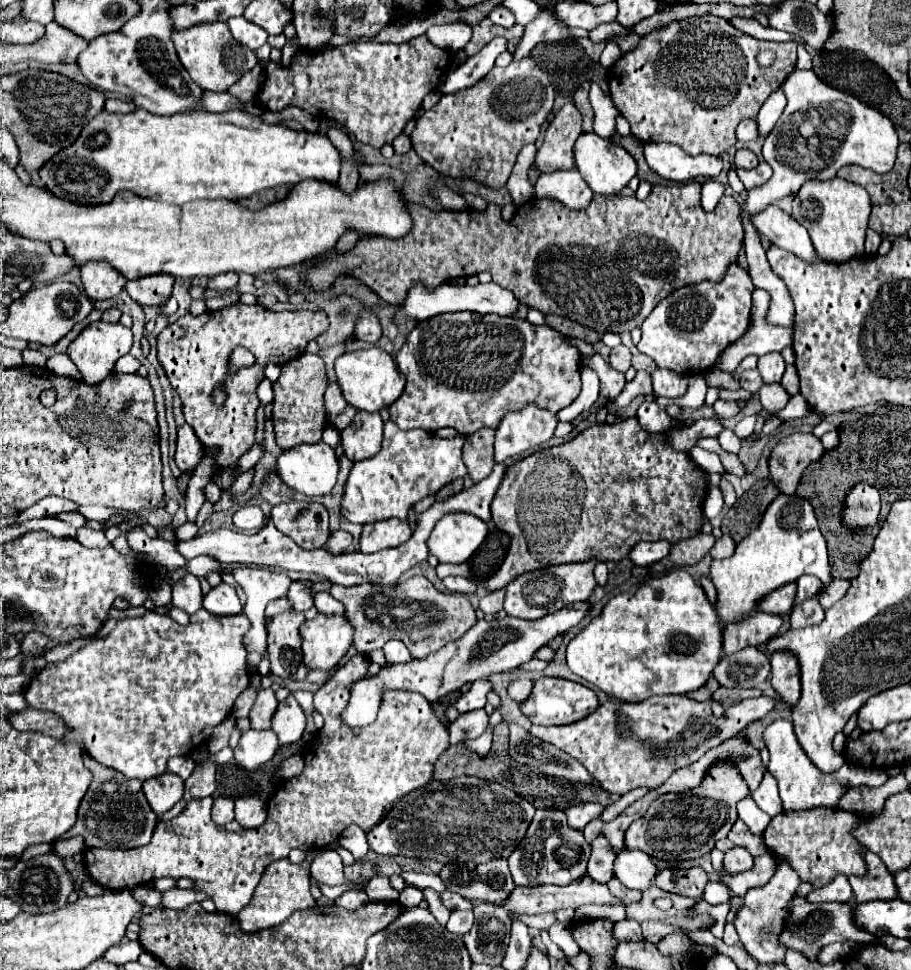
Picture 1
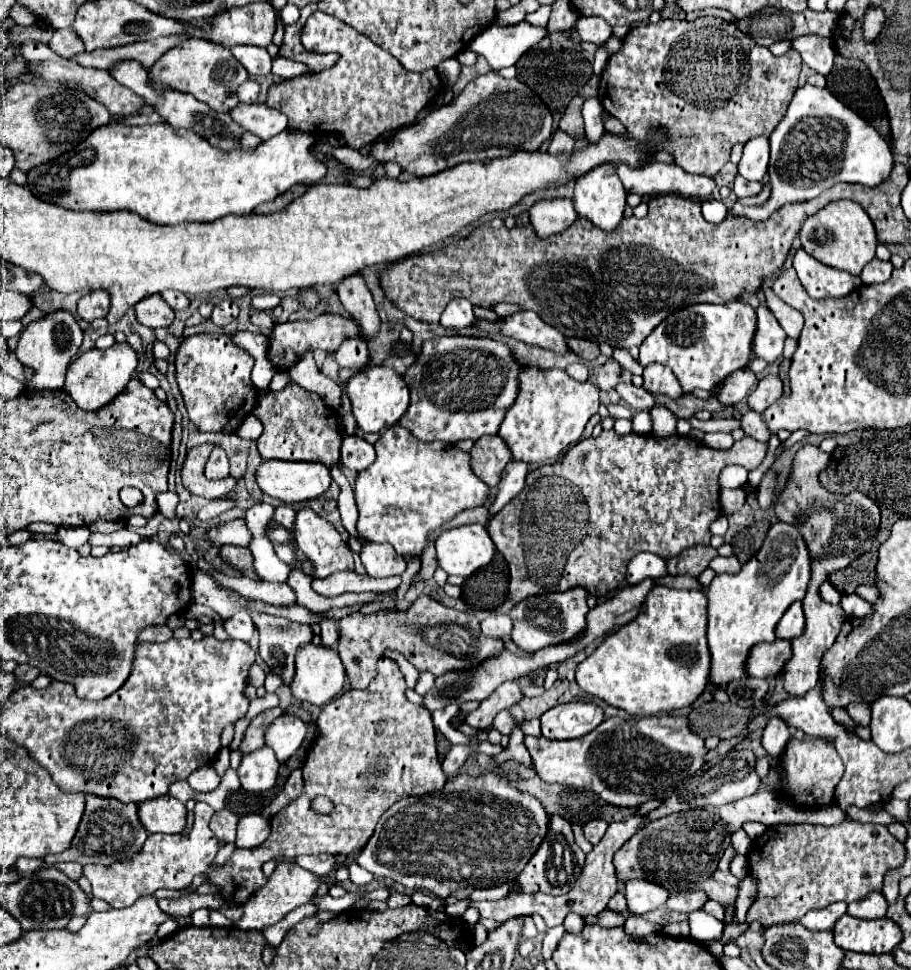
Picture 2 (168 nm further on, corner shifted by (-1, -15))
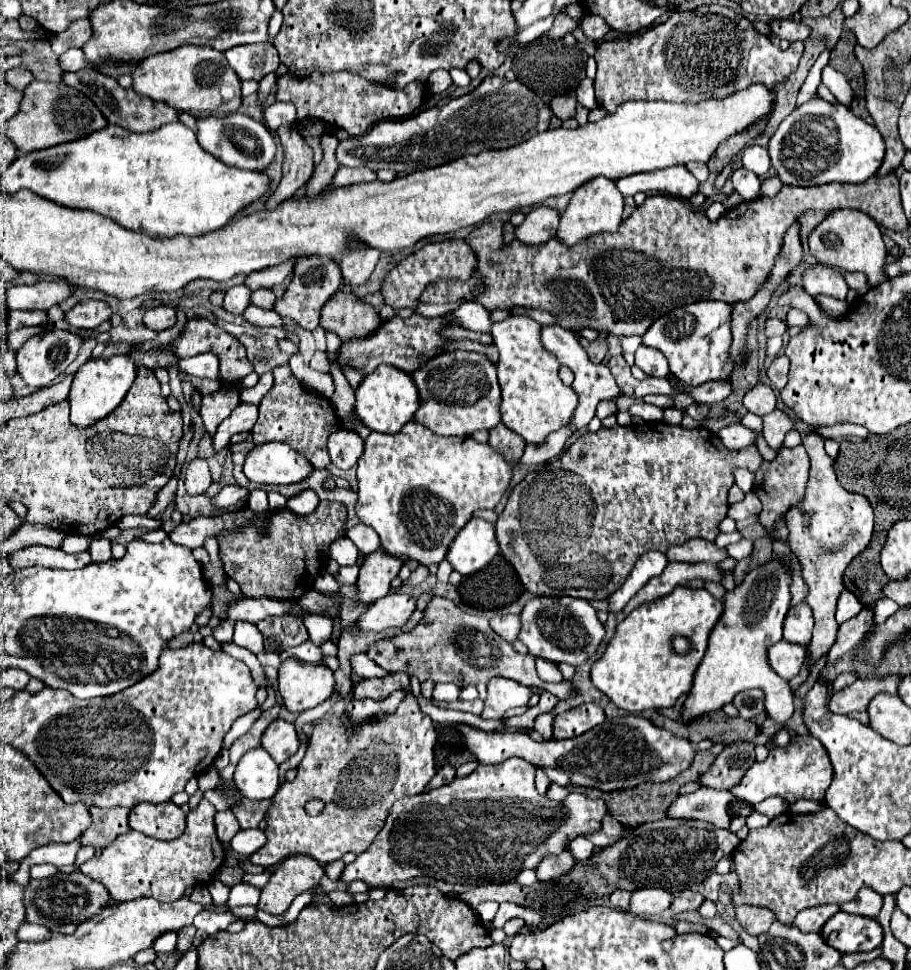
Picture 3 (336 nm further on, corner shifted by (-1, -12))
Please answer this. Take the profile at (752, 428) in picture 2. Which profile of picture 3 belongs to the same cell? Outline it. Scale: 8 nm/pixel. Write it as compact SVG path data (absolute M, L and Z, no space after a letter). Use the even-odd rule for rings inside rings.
M776 408L768 416L764 416L762 436L772 450L778 450L784 444L784 436L794 428L796 428L796 420L788 412L784 412L782 408Z

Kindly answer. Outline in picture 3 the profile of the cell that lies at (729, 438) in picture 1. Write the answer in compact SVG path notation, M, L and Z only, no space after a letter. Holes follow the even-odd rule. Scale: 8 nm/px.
M736 470L736 484L744 490L744 492L752 492L754 490L754 474L748 470Z

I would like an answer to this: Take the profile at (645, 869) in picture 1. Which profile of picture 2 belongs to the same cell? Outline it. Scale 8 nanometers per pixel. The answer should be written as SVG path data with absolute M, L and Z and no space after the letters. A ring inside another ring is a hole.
M628 879L624 885L624 895L628 901L628 909L636 915L642 915L666 903L668 889L646 879Z

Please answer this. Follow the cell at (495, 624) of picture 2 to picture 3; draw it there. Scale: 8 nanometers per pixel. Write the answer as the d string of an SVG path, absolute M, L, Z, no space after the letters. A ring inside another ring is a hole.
M506 614L506 616L496 616L490 620L492 630L502 636L506 642L514 642L520 634L520 616L516 614Z

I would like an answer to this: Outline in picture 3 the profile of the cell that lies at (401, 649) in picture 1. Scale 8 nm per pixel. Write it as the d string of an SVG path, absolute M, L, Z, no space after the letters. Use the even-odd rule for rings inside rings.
M436 684L434 700L456 702L456 700L460 700L460 688L456 684Z

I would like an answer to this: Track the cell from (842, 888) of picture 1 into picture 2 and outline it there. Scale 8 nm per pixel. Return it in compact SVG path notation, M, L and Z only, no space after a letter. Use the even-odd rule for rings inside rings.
M844 901L830 903L828 907L808 911L800 919L800 923L808 929L832 929L836 925L836 921L846 913L846 909L848 909L848 903L844 903Z

